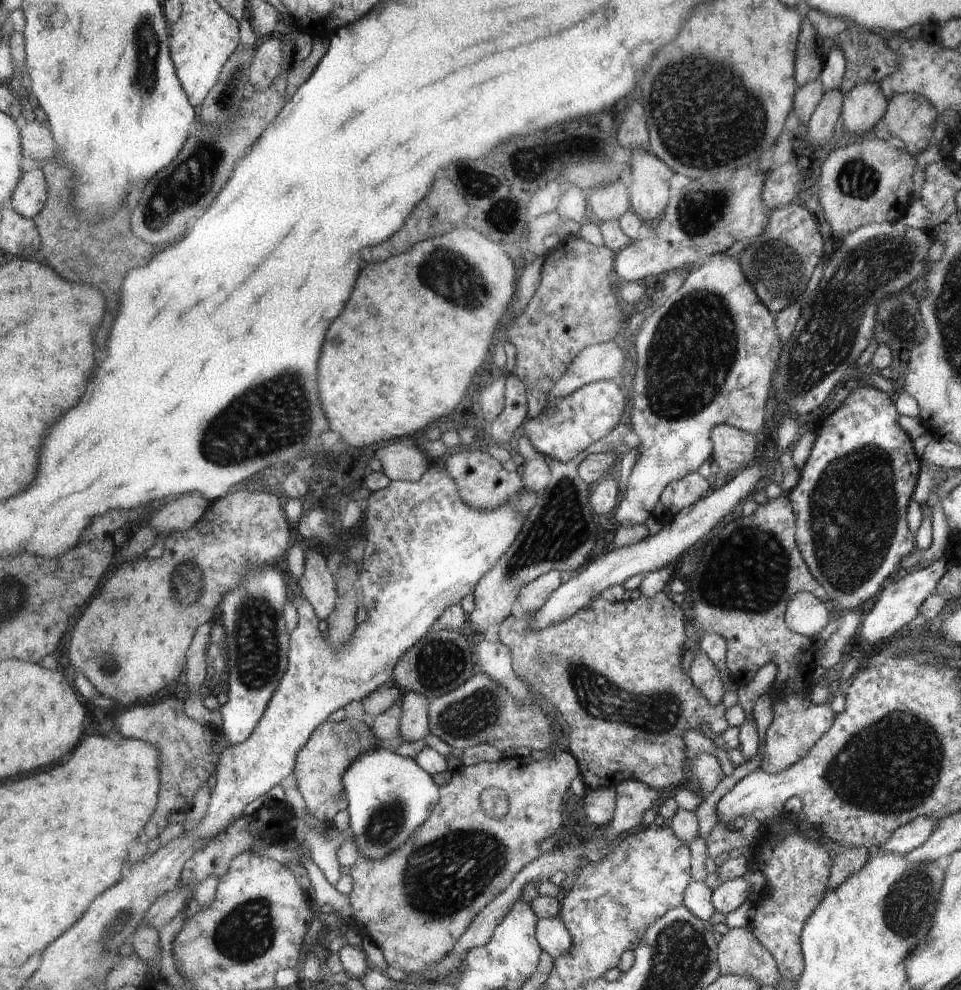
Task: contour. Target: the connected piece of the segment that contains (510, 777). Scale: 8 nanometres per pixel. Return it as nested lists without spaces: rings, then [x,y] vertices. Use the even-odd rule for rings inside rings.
[[[569,750],[559,751],[556,755],[547,756],[542,760],[535,760],[530,755],[526,757],[510,757],[503,758],[499,762],[480,762],[475,766],[463,765],[456,770],[451,780],[440,787],[439,806],[431,812],[431,818],[427,820],[427,824],[423,824],[423,828],[419,828],[419,832],[415,832],[415,836],[411,836],[411,840],[407,840],[407,844],[403,844],[403,848],[399,848],[399,852],[391,852],[389,856],[385,856],[381,862],[371,860],[364,854],[360,854],[359,862],[349,868],[349,875],[354,880],[355,888],[350,894],[350,904],[353,910],[353,919],[355,923],[355,930],[359,931],[362,937],[366,937],[375,943],[381,950],[388,966],[397,968],[405,974],[425,974],[429,972],[436,964],[439,964],[447,955],[449,955],[459,942],[459,939],[466,934],[467,929],[474,922],[475,917],[485,908],[489,906],[502,892],[514,882],[515,876],[521,872],[529,863],[538,859],[544,852],[541,850],[540,845],[549,840],[554,835],[558,835],[561,831],[561,822],[563,822],[563,814],[561,810],[565,804],[567,792],[571,788],[571,782],[581,774],[579,770],[579,763],[576,756]],[[497,787],[505,790],[509,796],[509,814],[506,818],[495,820],[489,818],[481,806],[481,796],[487,788]]]

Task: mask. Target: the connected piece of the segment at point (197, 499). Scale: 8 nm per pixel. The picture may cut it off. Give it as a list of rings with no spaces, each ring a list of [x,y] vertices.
[[[191,493],[172,498],[149,520],[148,525],[158,533],[191,530],[198,521],[203,520],[210,502],[202,495]]]

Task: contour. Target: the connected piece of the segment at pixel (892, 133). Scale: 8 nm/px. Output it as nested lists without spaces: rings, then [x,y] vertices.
[[[896,93],[888,96],[885,114],[875,124],[873,133],[879,140],[898,138],[904,144],[909,156],[915,159],[928,145],[937,118],[935,108],[929,104],[925,96],[915,93]]]

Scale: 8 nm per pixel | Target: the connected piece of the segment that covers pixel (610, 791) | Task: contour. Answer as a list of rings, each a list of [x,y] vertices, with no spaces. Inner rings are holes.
[[[597,788],[585,796],[586,818],[595,826],[611,824],[618,803],[618,788]]]

